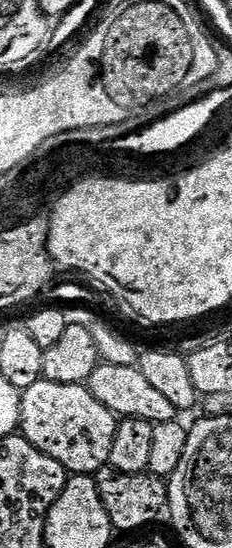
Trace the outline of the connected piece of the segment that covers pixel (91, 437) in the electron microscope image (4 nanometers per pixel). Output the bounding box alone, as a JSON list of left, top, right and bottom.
[21,380,119,475]

